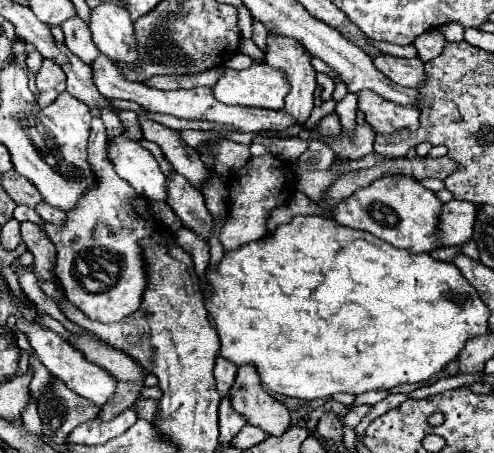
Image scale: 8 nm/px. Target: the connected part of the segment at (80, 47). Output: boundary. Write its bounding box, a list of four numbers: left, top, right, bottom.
[61,16,101,64]

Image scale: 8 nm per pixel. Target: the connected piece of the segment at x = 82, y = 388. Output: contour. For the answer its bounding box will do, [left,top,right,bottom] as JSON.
[15,318,117,408]

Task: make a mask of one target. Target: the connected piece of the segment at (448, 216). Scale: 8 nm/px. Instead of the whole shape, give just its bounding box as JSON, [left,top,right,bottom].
[437,200,475,246]

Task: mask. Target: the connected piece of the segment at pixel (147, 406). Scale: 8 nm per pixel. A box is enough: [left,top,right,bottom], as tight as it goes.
[137,400,157,420]

